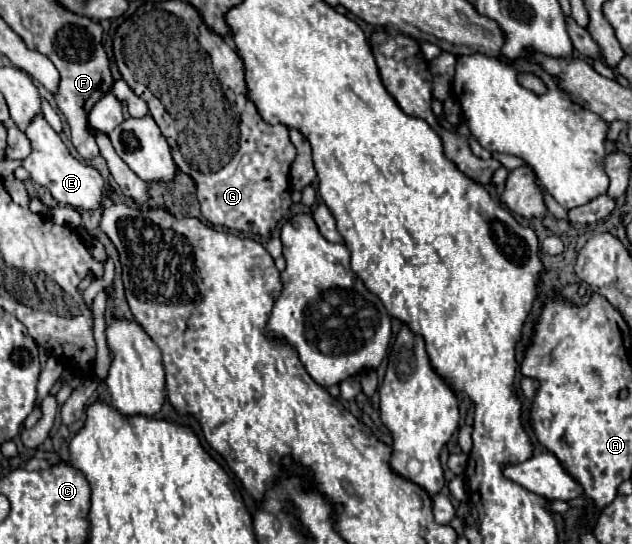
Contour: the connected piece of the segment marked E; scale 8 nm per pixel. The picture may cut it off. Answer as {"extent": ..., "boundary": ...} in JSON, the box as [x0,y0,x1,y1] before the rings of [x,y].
{"extent":[23,117,105,211],"boundary":[[[35,117],[35,121],[27,127],[25,135],[33,145],[33,153],[23,161],[23,167],[31,173],[31,179],[47,187],[61,205],[71,205],[79,211],[99,211],[105,195],[103,175],[95,167],[71,157],[63,139],[49,127],[49,123],[43,117]]]}

